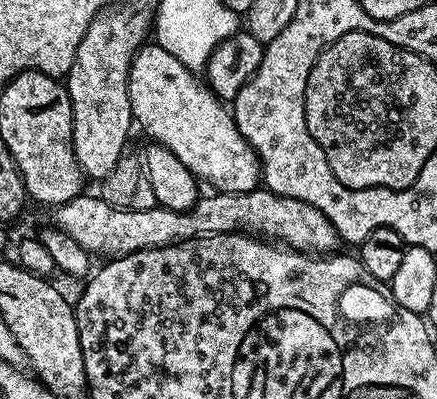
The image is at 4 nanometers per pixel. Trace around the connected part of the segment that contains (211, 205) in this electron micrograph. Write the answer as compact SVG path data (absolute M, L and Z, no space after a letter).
M257 187L248 193L222 193L219 191L201 196L193 209L179 213L169 209L155 208L146 211L126 211L110 207L98 195L81 195L65 205L55 206L55 228L74 239L90 255L101 253L104 259L124 257L139 249L157 249L173 245L176 241L189 241L195 237L208 237L212 233L242 233L279 243L299 253L309 255L332 255L341 248L338 231L318 211L300 199L271 193Z

